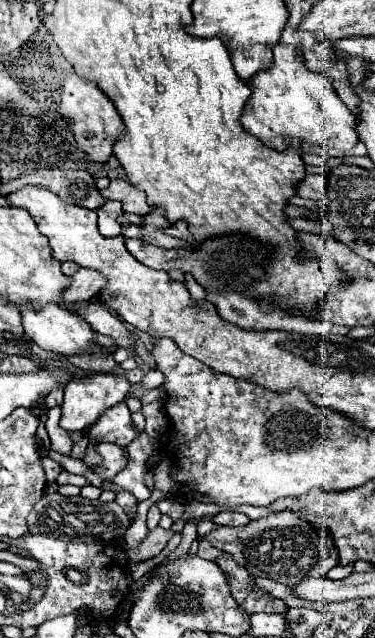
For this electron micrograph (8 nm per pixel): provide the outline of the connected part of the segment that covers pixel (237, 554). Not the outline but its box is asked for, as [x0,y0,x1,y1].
[206,511,340,585]

